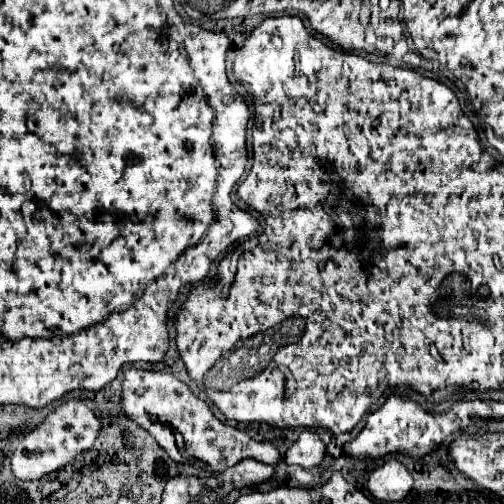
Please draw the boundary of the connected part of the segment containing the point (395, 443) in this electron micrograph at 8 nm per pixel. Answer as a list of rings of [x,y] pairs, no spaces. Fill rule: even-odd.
[[[392,394],[386,398],[386,402],[378,410],[368,414],[368,420],[366,420],[362,432],[356,436],[356,440],[346,444],[346,454],[354,456],[354,458],[370,458],[370,456],[382,458],[384,454],[390,454],[390,452],[406,452],[412,458],[420,458],[420,456],[428,454],[430,450],[434,450],[446,436],[470,426],[476,418],[484,418],[484,416],[480,416],[480,408],[485,407],[486,403],[491,405],[492,401],[478,399],[466,402],[457,401],[444,414],[428,414],[412,398]]]

